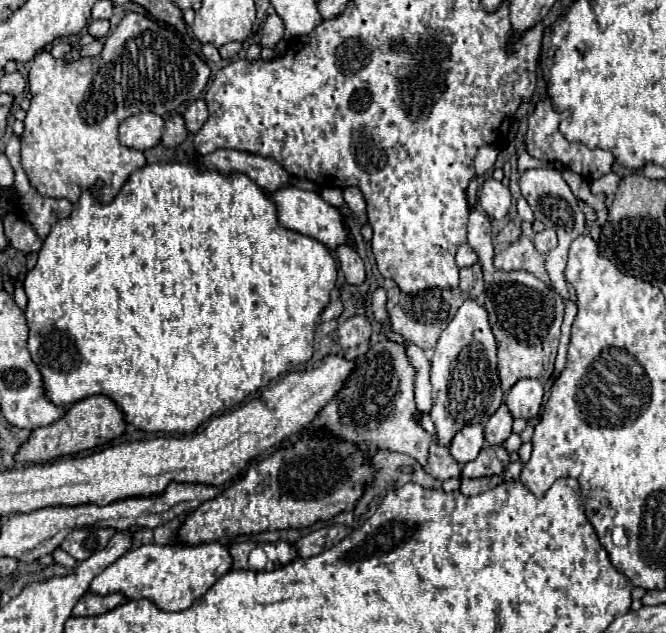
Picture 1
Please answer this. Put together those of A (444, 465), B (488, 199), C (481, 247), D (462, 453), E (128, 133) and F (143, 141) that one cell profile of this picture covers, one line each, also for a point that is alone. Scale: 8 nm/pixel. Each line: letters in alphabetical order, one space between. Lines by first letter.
A
B
C
D
E F

